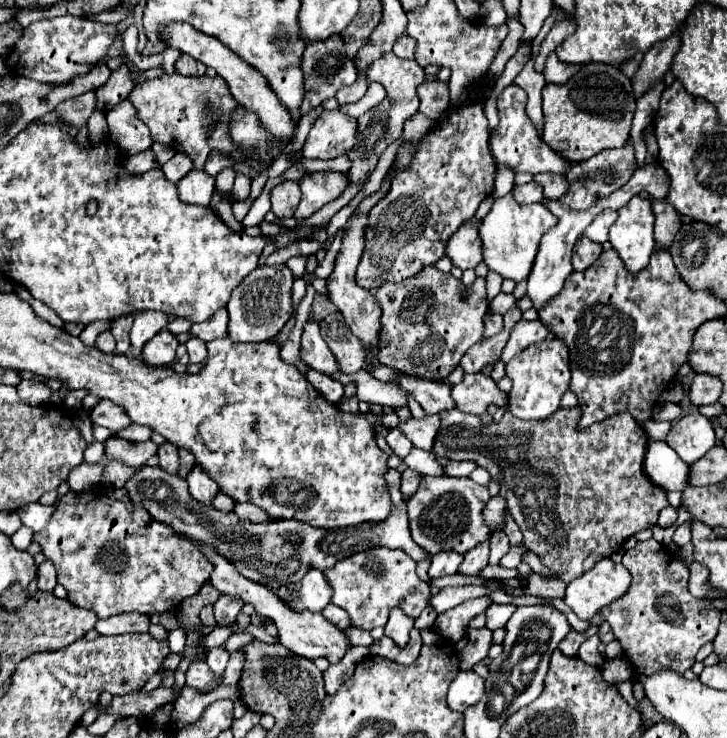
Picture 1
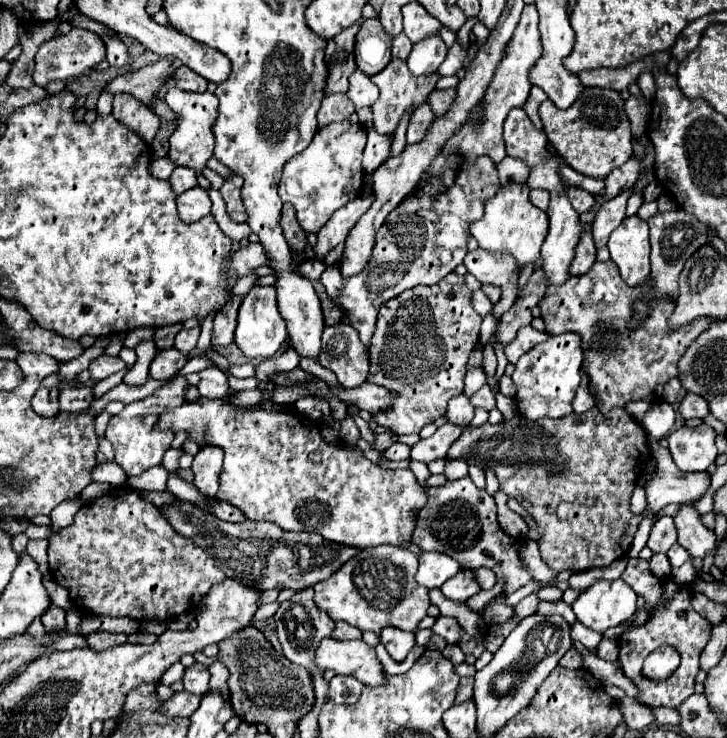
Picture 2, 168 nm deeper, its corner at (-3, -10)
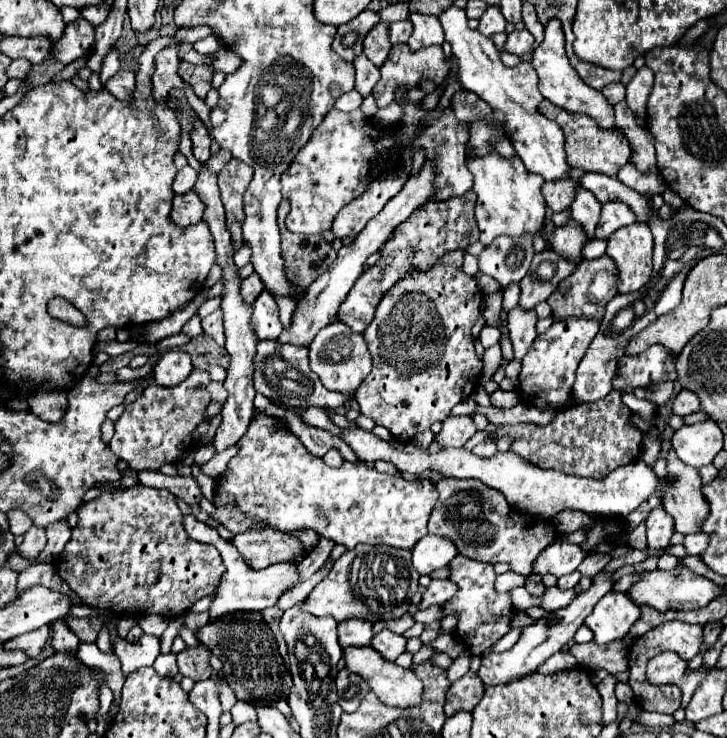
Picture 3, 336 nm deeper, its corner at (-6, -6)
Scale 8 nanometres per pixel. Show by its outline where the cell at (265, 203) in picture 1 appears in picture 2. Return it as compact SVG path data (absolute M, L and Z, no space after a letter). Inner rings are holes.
M329 123L327 127L319 129L309 143L305 151L295 155L295 159L289 159L283 167L283 177L278 185L278 194L283 203L289 202L297 209L297 221L307 233L317 233L327 219L347 205L351 199L355 199L363 187L363 147L367 141L367 129L351 123Z

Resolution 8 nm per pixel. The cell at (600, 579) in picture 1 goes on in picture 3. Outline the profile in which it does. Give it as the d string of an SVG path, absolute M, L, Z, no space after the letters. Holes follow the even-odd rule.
M610 591L594 605L592 615L584 623L594 633L594 643L606 645L624 639L640 617L640 609L628 599L626 593Z

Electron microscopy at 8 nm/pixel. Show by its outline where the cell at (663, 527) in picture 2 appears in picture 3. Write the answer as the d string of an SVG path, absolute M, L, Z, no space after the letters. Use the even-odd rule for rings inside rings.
M656 507L648 513L646 527L648 527L648 547L660 549L670 545L674 523L672 523L672 517L662 507Z

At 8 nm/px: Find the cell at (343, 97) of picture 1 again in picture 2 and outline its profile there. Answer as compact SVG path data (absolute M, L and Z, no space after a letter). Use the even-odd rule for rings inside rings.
M355 71L355 75L349 77L349 91L347 91L347 97L353 101L355 109L363 109L363 107L371 107L377 97L379 97L379 89L375 87L375 83L369 79L369 75L365 75L363 71Z

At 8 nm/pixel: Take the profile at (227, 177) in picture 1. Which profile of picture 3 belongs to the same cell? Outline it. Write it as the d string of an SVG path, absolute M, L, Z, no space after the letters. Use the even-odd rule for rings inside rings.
M218 151L218 153L214 153L208 161L206 161L206 165L208 165L208 169L212 171L212 173L218 173L228 161L232 159L232 155L230 155L230 151Z

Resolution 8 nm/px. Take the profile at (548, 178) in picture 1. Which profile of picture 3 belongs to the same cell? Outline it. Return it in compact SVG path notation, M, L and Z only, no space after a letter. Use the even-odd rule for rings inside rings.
M582 187L578 189L570 211L572 211L572 217L584 227L588 239L596 239L594 231L596 231L596 225L600 219L600 207L602 205L598 203L598 199L590 191L586 191Z

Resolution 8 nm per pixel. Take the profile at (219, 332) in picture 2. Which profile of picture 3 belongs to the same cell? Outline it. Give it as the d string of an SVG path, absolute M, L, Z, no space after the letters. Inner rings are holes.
M252 273L250 277L246 277L246 279L242 281L242 299L244 299L244 303L252 305L254 299L256 299L262 291L264 291L264 283L262 283L262 279L258 277L258 273Z

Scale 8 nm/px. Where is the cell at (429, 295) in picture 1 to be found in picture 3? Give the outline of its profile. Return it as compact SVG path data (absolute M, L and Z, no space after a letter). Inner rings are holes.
M450 251L426 271L412 269L390 291L386 291L376 307L374 319L362 333L368 343L374 367L354 397L360 405L360 413L370 417L376 425L386 427L398 441L408 443L416 433L430 429L432 423L444 421L452 407L468 399L480 385L482 359L478 359L474 353L470 331L480 317L484 293L478 289L474 277L460 271L462 259L464 251Z

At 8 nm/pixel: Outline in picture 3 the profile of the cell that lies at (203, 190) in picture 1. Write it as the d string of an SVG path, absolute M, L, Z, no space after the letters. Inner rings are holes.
M190 191L186 195L176 195L172 199L170 219L174 225L178 225L178 227L194 225L194 223L202 221L202 215L204 215L204 203L198 199L198 195L194 191Z

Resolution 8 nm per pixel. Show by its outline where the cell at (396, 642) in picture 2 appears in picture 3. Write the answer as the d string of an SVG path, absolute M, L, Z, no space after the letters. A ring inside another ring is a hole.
M382 629L372 637L370 647L374 647L386 661L396 661L396 657L406 649L406 639L388 629Z

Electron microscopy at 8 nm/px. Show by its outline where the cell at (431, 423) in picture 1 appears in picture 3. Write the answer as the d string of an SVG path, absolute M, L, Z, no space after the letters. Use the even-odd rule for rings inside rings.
M460 415L460 417L448 417L442 425L440 435L436 435L436 441L442 447L462 447L474 433L476 433L476 425L472 421L470 415Z

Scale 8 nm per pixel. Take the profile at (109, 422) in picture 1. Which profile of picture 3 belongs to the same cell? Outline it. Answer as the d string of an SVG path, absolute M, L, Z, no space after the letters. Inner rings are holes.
M194 369L192 375L176 387L148 385L144 393L130 405L116 421L116 433L108 443L112 453L128 463L132 471L158 471L164 463L178 463L182 453L192 445L194 429L206 421L206 407L210 405L210 393L206 391L210 383L208 371Z

